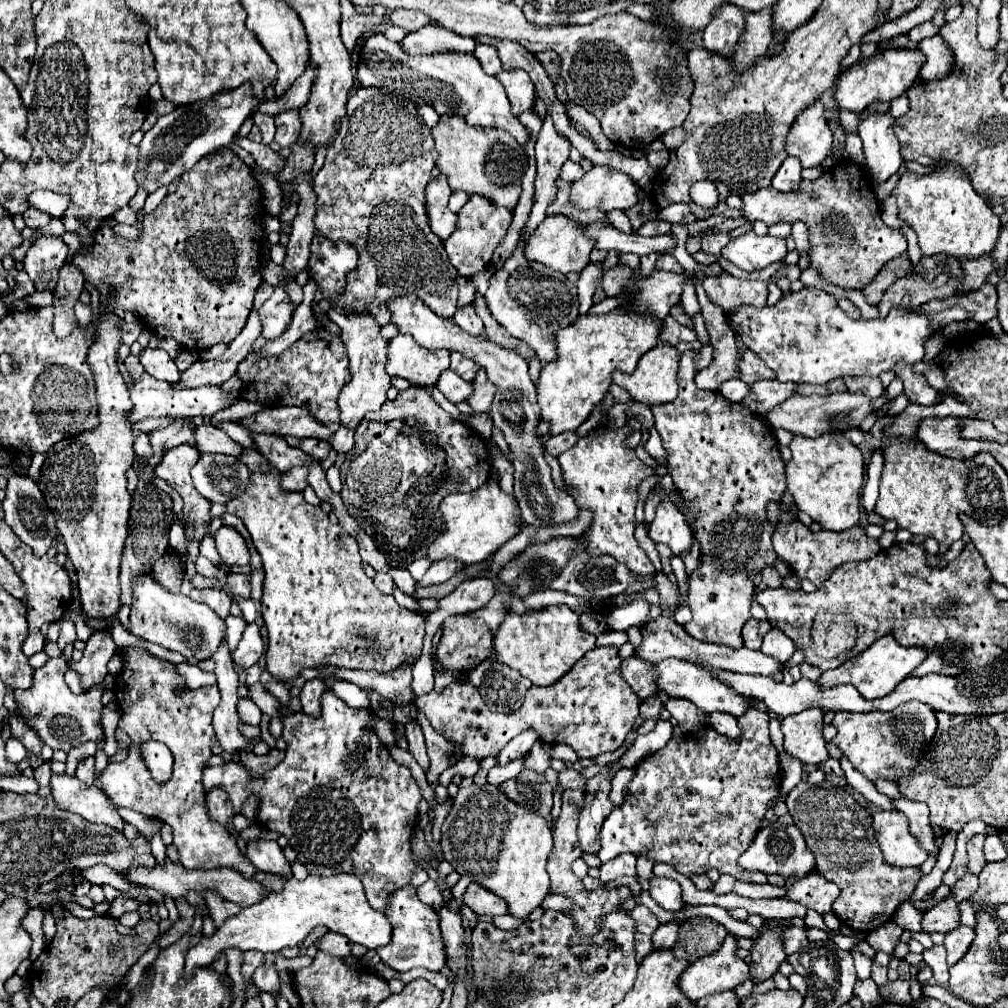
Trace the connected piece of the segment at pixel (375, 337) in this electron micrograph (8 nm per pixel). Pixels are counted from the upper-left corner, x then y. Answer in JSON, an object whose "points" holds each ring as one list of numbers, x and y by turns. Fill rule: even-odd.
{"points":[[331,307,327,317,339,325,341,341,347,347,349,355,349,371,351,381,339,393,339,409,341,421,349,429,357,429,365,413,379,411,381,405,387,401,387,391,391,387,391,375,387,373,387,341,381,337,379,323,371,317,371,313,347,313,345,309]]}

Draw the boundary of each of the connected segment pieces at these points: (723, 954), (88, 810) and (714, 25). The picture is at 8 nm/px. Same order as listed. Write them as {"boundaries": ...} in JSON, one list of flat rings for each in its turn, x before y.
{"boundaries":[[[729,933,715,953,691,963,687,973,683,973,679,987,691,1001,697,1001,711,993,735,989,747,977,749,965,737,957,737,937]],[[53,775,51,789,59,809,67,809,85,817,91,823,105,823,123,831,125,821,109,801,109,797,95,785,85,785,77,777]],[[723,5,703,31,703,45,711,55,735,55,735,45,745,29,745,11,735,5]]]}

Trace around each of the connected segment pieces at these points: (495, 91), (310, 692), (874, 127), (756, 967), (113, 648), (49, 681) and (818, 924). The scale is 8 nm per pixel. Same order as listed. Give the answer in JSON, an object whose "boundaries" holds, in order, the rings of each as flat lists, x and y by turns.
{"boundaries":[[[371,33,363,41,363,47,359,51,357,83,361,87,387,89,389,93,395,93,399,97,405,97,405,99,413,101,415,105,423,105,425,103,425,105,433,107,439,115,465,117,467,125,503,129,503,131,511,133,511,137,515,137,515,141,519,141,521,147,531,139,531,131,527,127,523,127,521,121,511,113,511,105,509,105,509,99,507,99,505,91,503,91,503,85,499,85,499,81,495,77,487,75,483,71,483,67,479,65,479,61,471,53,455,53,455,51,451,51,451,53,433,53,433,55,415,55,415,57,411,57,409,53,403,53,403,49,399,49,399,43,387,39,385,33]],[[311,679,311,681,305,681,305,685,301,687,301,703,303,703,303,711,307,715,313,715,313,717,319,717,321,713,321,707,319,707,319,697,321,693,325,691,325,683,321,679]],[[869,113,859,125,865,165,871,179,877,183,887,181,903,163,897,137,893,133,893,123,895,117,891,113]],[[775,925,765,929,753,943,751,949,751,959,753,959,753,967,751,967,751,975,753,981,765,981,769,979,781,961,785,961,785,953,783,953,783,945,781,945,781,937,783,931,789,929,789,925]],[[103,629,91,633,87,647,83,651,83,659,69,665,71,669,75,669,81,675,83,689,91,689,91,685,103,681,103,677,107,675,107,663,117,653,117,650,118,647,115,645,111,633,107,633]],[[62,653,57,659,49,659,43,667,35,669,33,673,33,685,31,689,15,689,15,701,17,701,17,717,29,725,45,745,49,745,53,751,69,751,85,741,99,741,103,737,101,727,101,695,103,691,112,689,112,684,104,683,97,686,95,691,75,695,67,687,63,675,67,671,67,659]],[[808,909,804,918,805,924,808,927,815,927,828,932,828,928,823,921,823,916,814,910]]]}

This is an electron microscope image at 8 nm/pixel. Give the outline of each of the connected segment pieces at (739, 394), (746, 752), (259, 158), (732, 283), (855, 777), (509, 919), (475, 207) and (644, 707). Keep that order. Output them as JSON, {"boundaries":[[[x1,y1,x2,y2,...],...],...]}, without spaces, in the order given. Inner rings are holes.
{"boundaries":[[[733,378,725,381,718,392,730,401,739,402,749,393,749,386,740,379]],[[747,709,737,720,743,729,743,737,739,741,729,741,705,725,697,733,689,733,683,739,673,737,661,751,639,761,635,777,629,785,631,797,621,807,615,807,603,823,603,847,597,853,601,863,621,853,633,853,655,863,669,863,685,877,717,869,719,873,727,873,739,881,767,883,765,873,741,869,737,857,757,835,759,823,771,799,779,795,781,767,777,749,769,737,769,715,757,709]],[[241,135,235,137,235,143,237,143,239,147,243,147,245,151,249,151,249,153,253,155,255,163,257,163,259,167,263,167,265,171,275,173,275,171,281,171,281,169,283,169,283,157,279,157,279,155,277,155,273,149,269,149,267,145,263,145,263,143,253,143,253,141,249,141,247,137,241,137]],[[727,271,719,275,707,275,703,281,703,289,707,297,715,305,719,305,725,313,731,313,743,303,753,305,753,307,767,305,767,283,765,281,733,277]],[[845,756,841,757,841,769,845,771,847,783,849,783,855,791,859,791,867,801,875,803,875,805,881,807,881,809,895,809,893,803,889,801,889,797,877,793,877,789,873,787,873,783,871,783,867,777,863,777,857,769,853,769,853,765,847,761,847,757]],[[501,915,501,917,495,917,493,919,493,923,499,927,499,929,509,929,509,931,513,931,513,929,517,929,517,925,519,923,523,923,525,919,517,919,517,917,513,917,513,915]],[[473,195,469,197,467,205,457,213,457,229,453,235,445,241,445,251,451,259,451,263,457,267,461,277,471,277,479,269,487,267,491,263,495,247,503,241,513,213,509,209,495,209,485,197]],[[649,697,641,703,641,715,643,719,659,719,659,709,663,707,663,703,657,697]]]}

